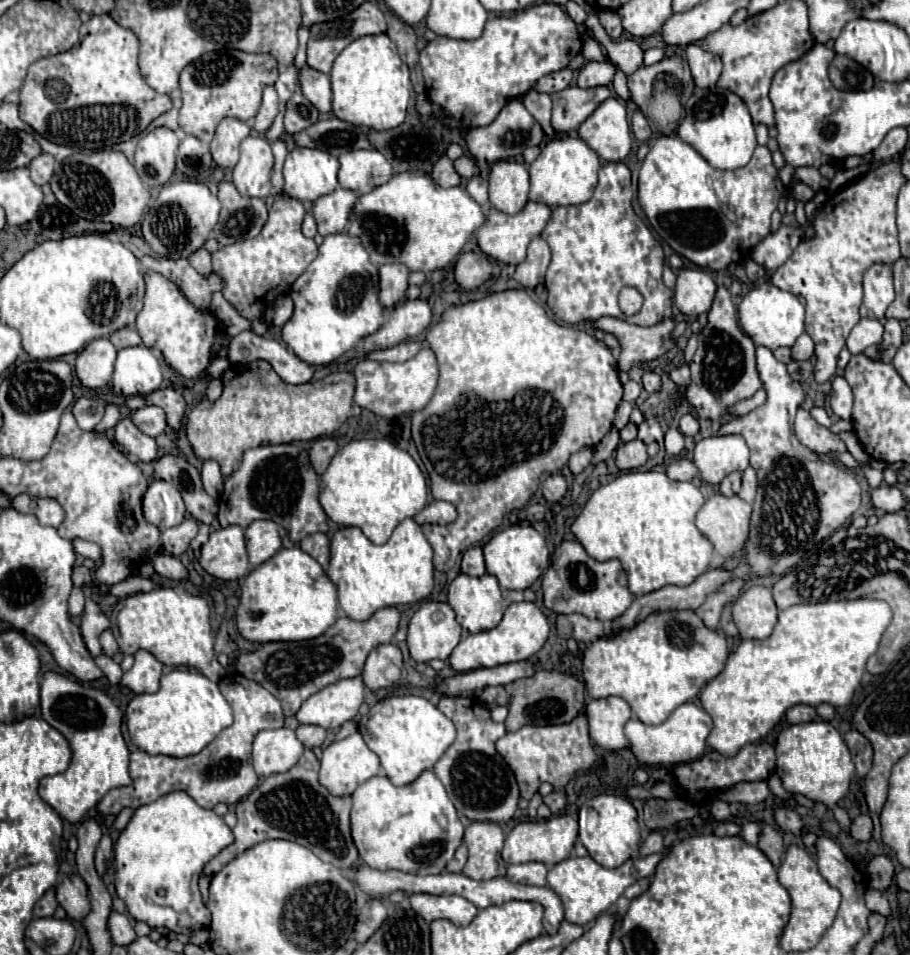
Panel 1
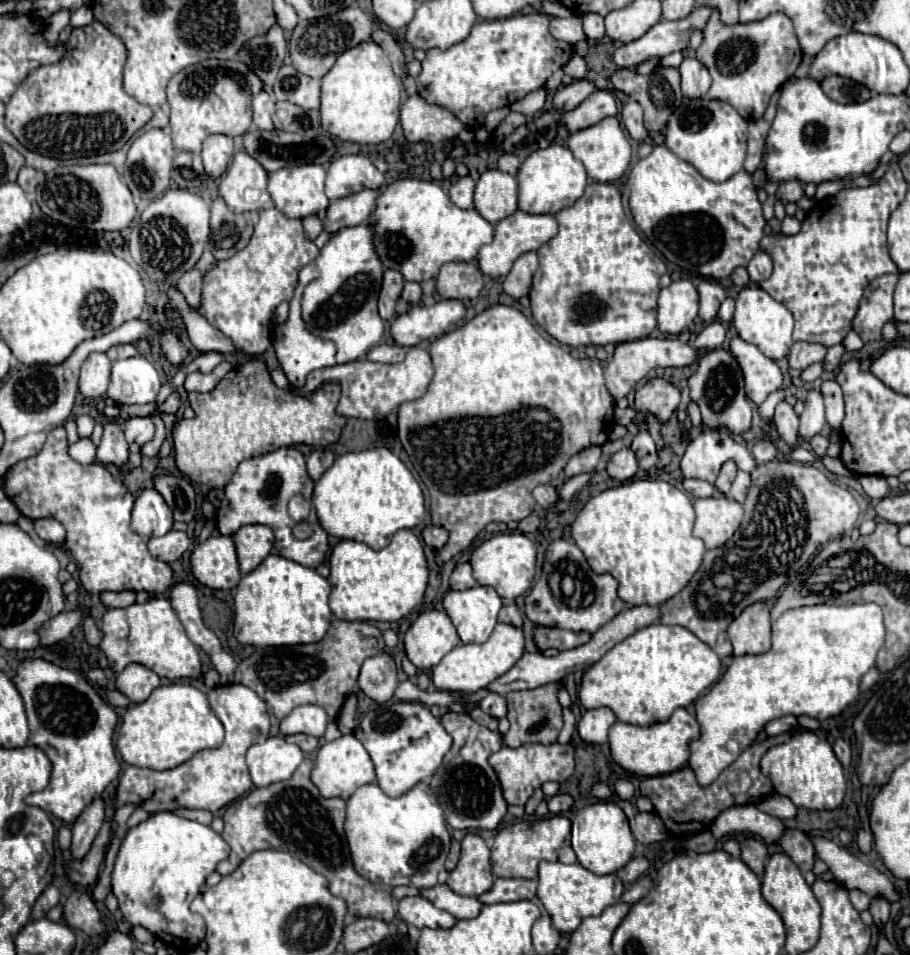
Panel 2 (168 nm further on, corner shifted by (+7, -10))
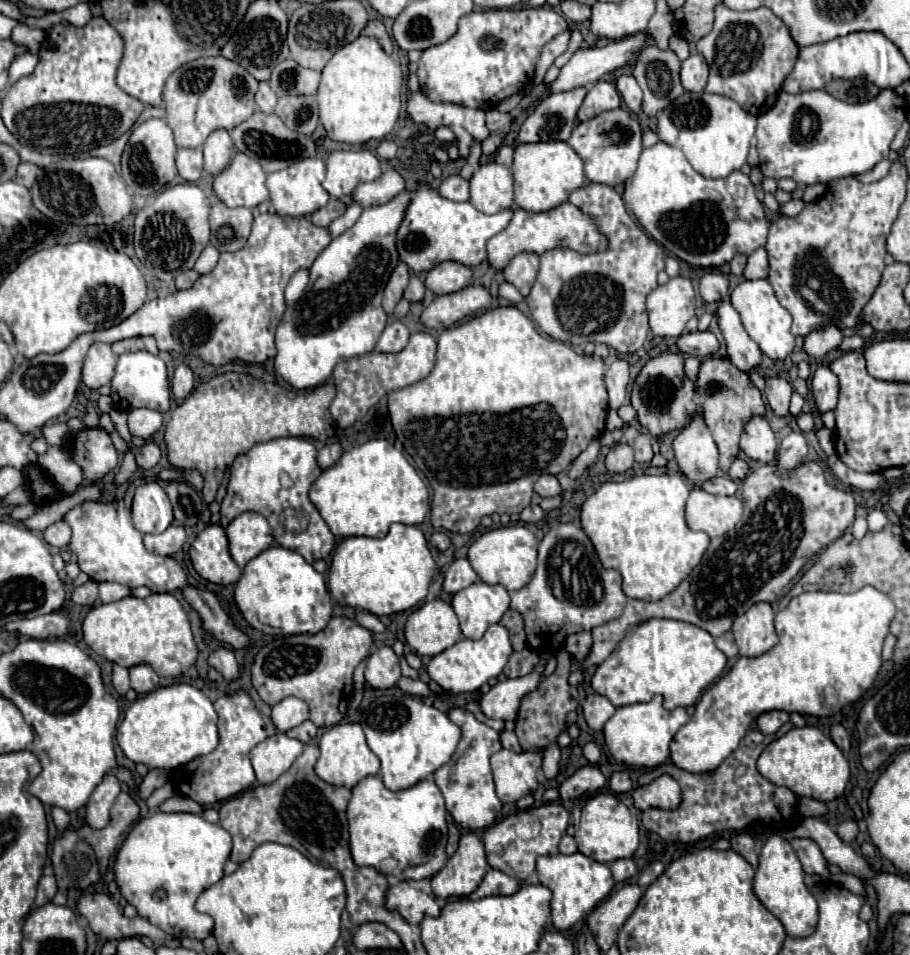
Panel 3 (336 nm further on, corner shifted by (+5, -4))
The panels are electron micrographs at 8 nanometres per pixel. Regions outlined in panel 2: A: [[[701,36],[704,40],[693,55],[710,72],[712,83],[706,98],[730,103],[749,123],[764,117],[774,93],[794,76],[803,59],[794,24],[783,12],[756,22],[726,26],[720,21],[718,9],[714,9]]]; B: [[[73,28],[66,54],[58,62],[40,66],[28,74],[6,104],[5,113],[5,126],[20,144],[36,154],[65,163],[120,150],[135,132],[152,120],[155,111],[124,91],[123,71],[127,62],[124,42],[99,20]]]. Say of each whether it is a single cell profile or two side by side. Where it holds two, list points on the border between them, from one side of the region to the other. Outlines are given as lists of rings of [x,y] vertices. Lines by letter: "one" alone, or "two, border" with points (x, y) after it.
A: one
B: one

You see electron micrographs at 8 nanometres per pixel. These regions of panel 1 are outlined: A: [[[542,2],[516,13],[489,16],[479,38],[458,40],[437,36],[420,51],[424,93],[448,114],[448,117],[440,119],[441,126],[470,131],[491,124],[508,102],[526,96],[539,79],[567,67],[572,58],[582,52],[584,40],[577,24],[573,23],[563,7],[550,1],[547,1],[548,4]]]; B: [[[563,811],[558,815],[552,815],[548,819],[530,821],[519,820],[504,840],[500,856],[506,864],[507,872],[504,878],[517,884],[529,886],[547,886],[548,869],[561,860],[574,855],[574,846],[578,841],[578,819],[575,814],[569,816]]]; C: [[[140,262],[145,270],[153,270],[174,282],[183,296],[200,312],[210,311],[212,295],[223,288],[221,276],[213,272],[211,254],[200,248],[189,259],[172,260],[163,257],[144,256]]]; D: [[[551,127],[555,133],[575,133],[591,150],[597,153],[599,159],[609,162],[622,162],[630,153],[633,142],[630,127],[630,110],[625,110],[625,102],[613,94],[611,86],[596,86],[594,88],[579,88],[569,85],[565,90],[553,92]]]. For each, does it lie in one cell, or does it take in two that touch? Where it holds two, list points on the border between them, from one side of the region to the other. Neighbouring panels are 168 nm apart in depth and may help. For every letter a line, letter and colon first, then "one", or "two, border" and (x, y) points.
A: one
B: two, border (506, 866), (527, 861), (540, 861), (548, 868)
C: two, border (188, 259), (203, 276), (213, 272)
D: two, border (614, 95), (608, 97), (575, 132)

